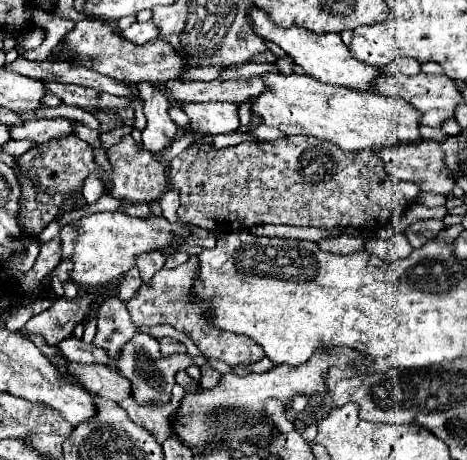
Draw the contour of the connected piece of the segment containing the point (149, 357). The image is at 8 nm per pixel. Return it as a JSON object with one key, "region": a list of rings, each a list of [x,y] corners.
{"region":[[[136,333],[118,353],[116,359],[116,371],[126,377],[132,383],[132,397],[138,405],[166,405],[172,399],[172,387],[174,387],[174,375],[180,369],[188,369],[190,365],[202,365],[206,363],[204,357],[190,357],[190,355],[168,355],[164,357],[160,353],[158,341],[148,333]]]}

